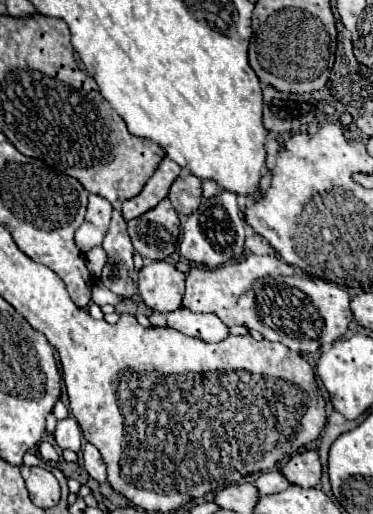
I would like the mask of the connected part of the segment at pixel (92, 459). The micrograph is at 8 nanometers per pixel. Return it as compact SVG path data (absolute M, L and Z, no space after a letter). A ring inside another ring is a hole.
M85 441L83 445L83 459L85 459L85 469L87 473L97 479L99 483L105 483L107 481L107 467L101 459L101 453L97 451L95 445L91 445L89 441Z

